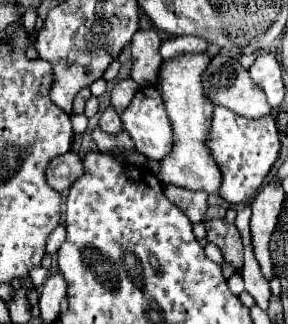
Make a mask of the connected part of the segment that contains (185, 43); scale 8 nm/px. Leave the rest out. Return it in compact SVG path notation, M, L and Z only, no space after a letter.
M175 37L169 41L161 43L161 55L167 61L167 57L175 57L177 53L197 53L197 51L207 51L209 49L209 41L201 39L201 37Z

